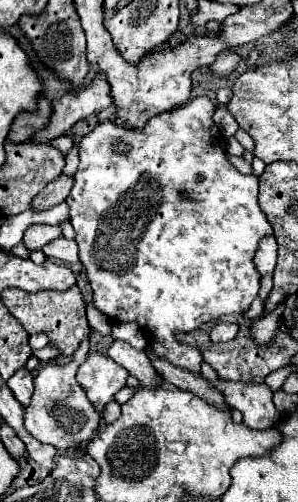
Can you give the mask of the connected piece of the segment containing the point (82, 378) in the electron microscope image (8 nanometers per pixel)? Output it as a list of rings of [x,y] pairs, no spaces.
[[[89,355],[77,371],[77,381],[93,401],[95,409],[103,411],[103,407],[113,401],[113,395],[125,387],[127,375],[129,373],[111,357]]]

